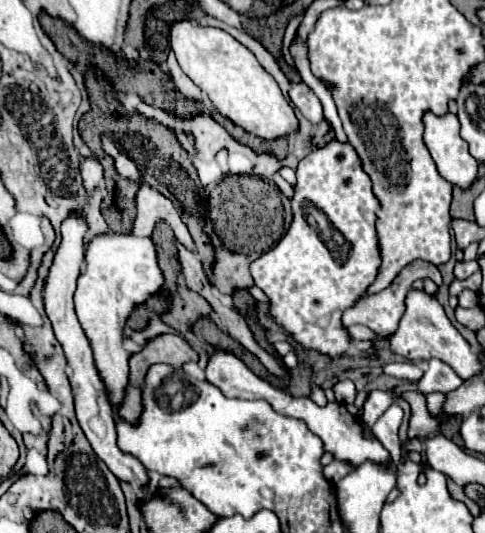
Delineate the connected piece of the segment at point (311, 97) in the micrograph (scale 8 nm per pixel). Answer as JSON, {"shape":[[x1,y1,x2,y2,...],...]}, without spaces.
{"shape":[[291,83,289,89,289,99,295,103,295,107,307,117,313,125,323,121,323,107,317,95,305,85,305,83]]}

